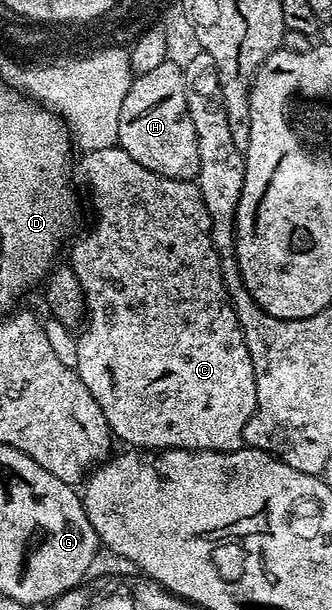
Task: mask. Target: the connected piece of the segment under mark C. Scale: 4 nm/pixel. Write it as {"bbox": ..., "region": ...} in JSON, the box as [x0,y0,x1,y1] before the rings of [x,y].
{"bbox":[70,146,256,452],"region":[[[118,146],[83,153],[78,160],[78,176],[79,179],[80,176],[84,179],[85,186],[92,191],[92,208],[96,211],[96,221],[93,222],[88,237],[73,246],[72,260],[70,260],[70,266],[84,291],[86,305],[84,333],[79,333],[76,341],[78,362],[75,370],[80,375],[86,390],[94,394],[94,402],[102,406],[102,414],[106,414],[106,422],[110,426],[113,437],[117,441],[125,440],[128,443],[125,445],[136,450],[197,448],[211,452],[232,452],[235,448],[245,447],[246,422],[250,422],[256,409],[254,362],[250,362],[250,350],[246,346],[246,338],[242,334],[232,299],[228,297],[224,285],[220,259],[212,245],[210,214],[206,214],[206,202],[202,202],[199,183],[154,174],[138,166],[138,162],[134,162],[134,158],[130,158],[130,154],[126,154],[126,150]]]}

